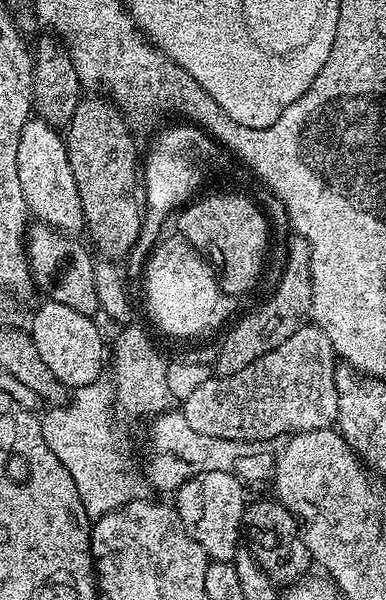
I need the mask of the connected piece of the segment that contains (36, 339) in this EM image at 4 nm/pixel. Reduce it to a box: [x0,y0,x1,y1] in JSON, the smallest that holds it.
[30,299,106,390]

